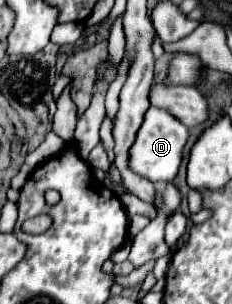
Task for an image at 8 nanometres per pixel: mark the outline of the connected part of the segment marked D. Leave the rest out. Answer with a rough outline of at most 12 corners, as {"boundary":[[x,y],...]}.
{"boundary":[[150,107],[130,167],[152,183],[178,175],[190,131]]}

